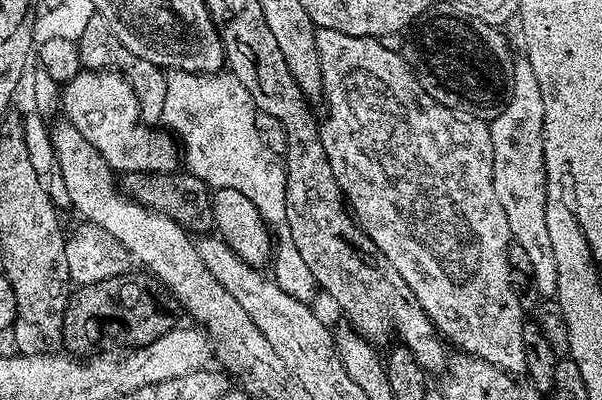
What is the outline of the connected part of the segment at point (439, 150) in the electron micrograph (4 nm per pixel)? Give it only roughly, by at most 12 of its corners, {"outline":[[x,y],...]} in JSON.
{"outline":[[316,31],[355,223],[460,353],[526,373],[490,123]]}

